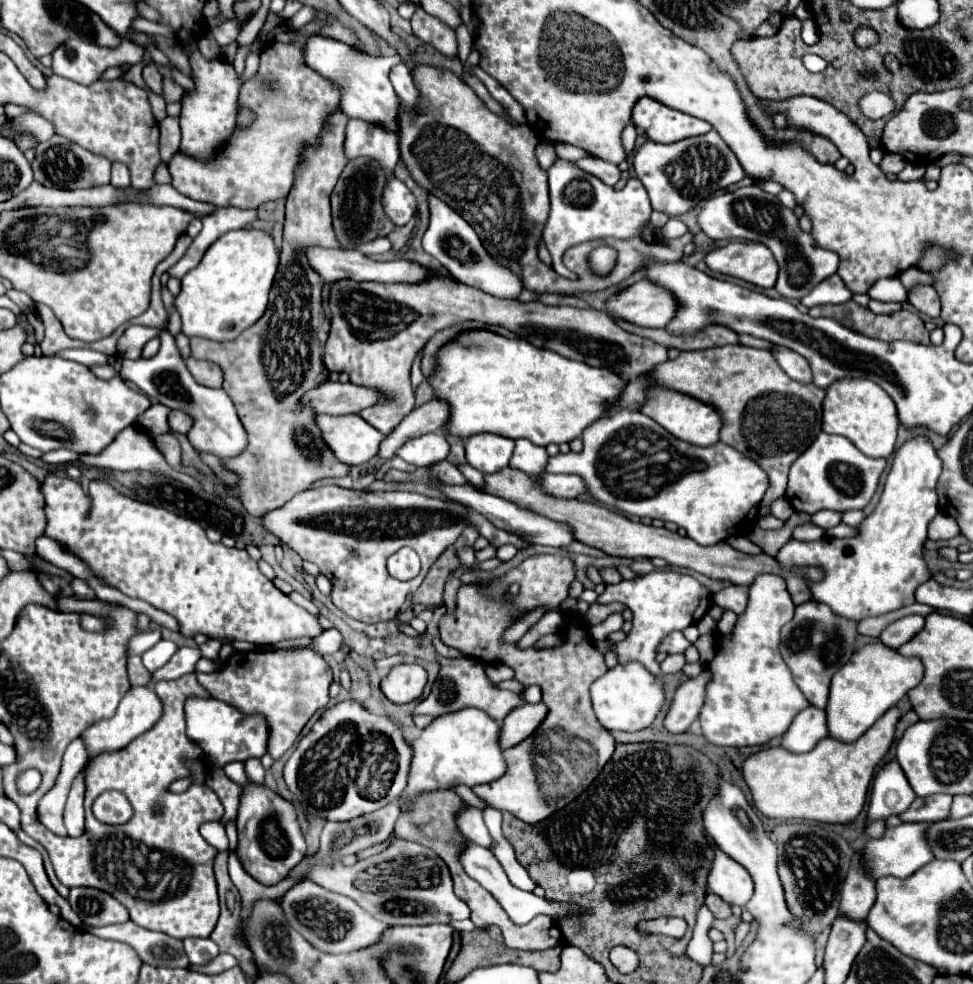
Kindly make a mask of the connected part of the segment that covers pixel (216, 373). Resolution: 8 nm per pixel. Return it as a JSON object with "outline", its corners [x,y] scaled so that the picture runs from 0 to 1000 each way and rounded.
{"outline":[[[197,362],[191,364],[191,370],[193,370],[199,386],[203,386],[203,390],[214,392],[214,394],[226,394],[228,392],[228,376],[222,370],[212,368],[212,366],[201,366]]]}

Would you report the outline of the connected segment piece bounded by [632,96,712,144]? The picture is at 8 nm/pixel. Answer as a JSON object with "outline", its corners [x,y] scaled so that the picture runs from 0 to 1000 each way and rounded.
{"outline":[[[666,98],[654,104],[650,114],[650,124],[654,126],[654,130],[658,130],[664,136],[664,140],[678,146],[691,146],[693,142],[719,138],[732,132],[728,124],[691,112]]]}

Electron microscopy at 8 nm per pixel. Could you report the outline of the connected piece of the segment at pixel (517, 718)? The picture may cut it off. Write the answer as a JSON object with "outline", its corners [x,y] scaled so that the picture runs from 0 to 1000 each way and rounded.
{"outline":[[[559,713],[553,715],[536,715],[524,724],[520,732],[516,732],[516,760],[524,760],[541,752],[561,730],[563,720]]]}

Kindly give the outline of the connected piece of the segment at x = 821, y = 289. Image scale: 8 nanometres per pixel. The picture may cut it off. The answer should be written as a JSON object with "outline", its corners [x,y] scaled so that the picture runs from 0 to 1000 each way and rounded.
{"outline":[[[857,278],[849,283],[845,289],[841,289],[830,301],[826,301],[822,307],[830,313],[841,311],[841,309],[863,309],[876,303],[876,297],[865,289],[863,280]]]}

